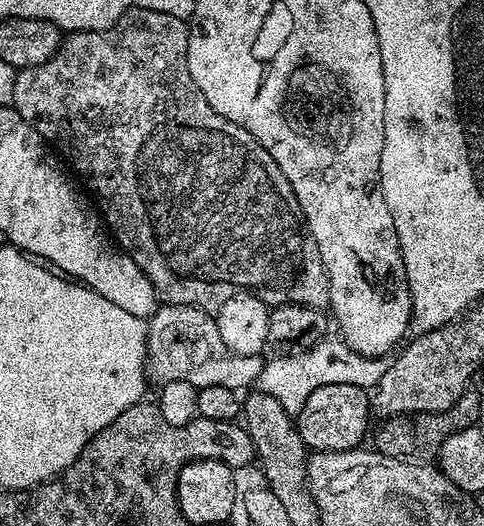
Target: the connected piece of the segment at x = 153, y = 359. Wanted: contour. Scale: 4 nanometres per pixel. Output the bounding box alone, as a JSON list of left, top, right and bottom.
[145,304,264,392]

